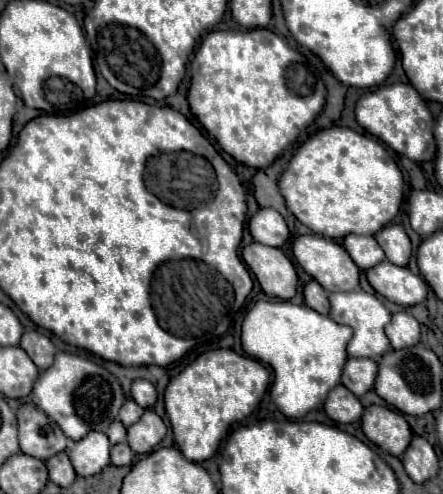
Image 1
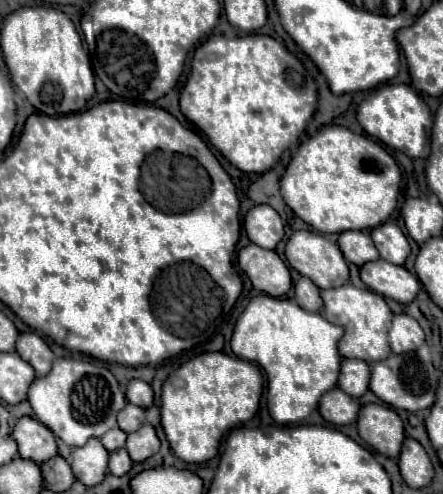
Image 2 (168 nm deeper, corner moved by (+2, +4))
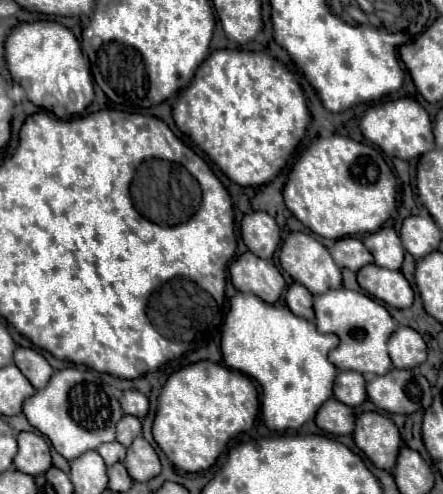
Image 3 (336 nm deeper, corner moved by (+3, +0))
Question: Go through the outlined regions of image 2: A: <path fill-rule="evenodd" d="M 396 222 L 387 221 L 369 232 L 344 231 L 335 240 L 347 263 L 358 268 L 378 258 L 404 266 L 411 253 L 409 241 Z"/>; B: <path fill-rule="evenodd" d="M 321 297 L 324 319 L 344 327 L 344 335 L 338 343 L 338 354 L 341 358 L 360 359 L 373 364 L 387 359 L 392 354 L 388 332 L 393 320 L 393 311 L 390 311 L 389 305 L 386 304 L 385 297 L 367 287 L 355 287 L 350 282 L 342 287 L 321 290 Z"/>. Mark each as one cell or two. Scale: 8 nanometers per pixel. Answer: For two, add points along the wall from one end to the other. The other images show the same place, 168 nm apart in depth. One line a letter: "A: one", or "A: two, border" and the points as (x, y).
A: two, border (369, 232), (371, 241), (380, 257)
B: one

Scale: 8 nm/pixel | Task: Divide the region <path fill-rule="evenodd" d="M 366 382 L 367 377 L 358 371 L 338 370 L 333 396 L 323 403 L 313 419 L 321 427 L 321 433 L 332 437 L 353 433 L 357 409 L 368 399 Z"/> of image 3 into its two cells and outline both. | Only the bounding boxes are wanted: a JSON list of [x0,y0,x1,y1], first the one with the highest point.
[[332,370,368,409],[313,397,357,437]]

